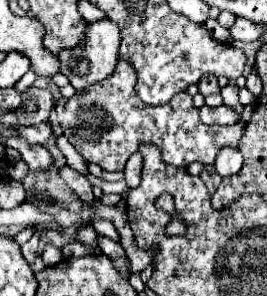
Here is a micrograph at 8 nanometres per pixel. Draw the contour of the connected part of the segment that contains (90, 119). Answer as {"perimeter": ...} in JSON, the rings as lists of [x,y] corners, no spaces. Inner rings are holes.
{"perimeter":[[[120,58],[114,74],[102,80],[90,90],[78,92],[74,98],[62,98],[56,102],[56,112],[62,114],[64,134],[70,144],[82,154],[86,162],[94,162],[104,170],[124,170],[126,160],[138,150],[140,142],[152,142],[160,146],[166,164],[186,168],[190,162],[214,164],[214,158],[222,146],[238,146],[244,124],[234,126],[206,126],[200,122],[198,108],[192,104],[192,96],[186,92],[176,94],[166,106],[146,106],[136,90],[134,66]]]}

